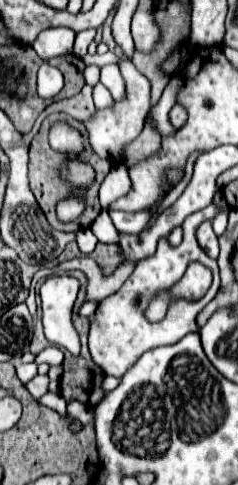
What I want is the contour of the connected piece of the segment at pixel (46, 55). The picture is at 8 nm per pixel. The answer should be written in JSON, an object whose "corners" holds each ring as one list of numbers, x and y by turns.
{"corners":[[48,28,34,42,34,50,42,60,50,60,56,56,70,54,72,42,74,42,74,32,70,32,70,28]]}

